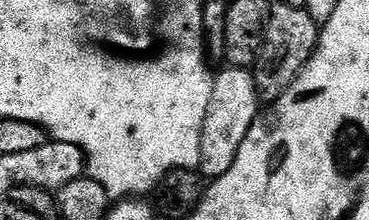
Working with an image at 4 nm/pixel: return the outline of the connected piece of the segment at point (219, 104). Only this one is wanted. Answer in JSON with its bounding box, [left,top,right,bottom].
[199,66,258,181]

